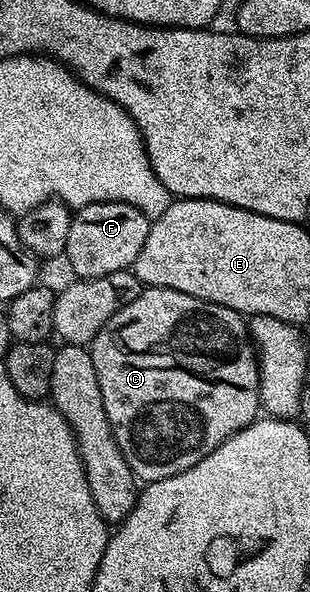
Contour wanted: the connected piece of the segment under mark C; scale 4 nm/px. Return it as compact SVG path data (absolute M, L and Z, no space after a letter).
M144 287L143 292L137 298L133 298L133 302L129 302L129 306L117 310L117 314L113 314L109 322L105 322L97 338L91 341L89 351L93 358L93 370L97 370L97 386L101 386L101 402L105 402L105 414L109 414L109 426L113 430L113 438L121 454L125 454L125 462L129 462L129 466L140 481L150 482L169 478L173 474L181 474L197 466L201 458L213 454L213 450L217 450L221 442L225 442L230 436L252 424L260 415L259 357L254 344L251 343L248 321L225 306L193 298L193 294L181 294L181 290L168 288Z

